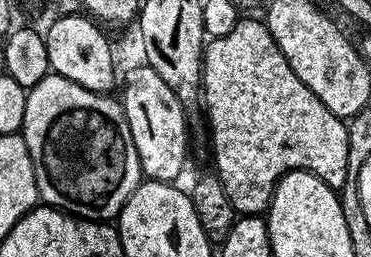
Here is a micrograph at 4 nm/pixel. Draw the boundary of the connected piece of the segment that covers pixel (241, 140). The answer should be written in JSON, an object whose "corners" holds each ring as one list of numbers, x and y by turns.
{"corners":[[240,18,237,26,233,26,233,30,229,30,229,34,216,36,206,45,203,51,202,102,207,107,207,124,211,127,211,152,215,155,215,168,213,168,213,172,214,175,219,177,221,186,225,190,225,194,235,208,236,213,244,216,258,216,266,213,267,206,271,202,271,193,275,191,275,183,286,172,292,172,298,168,304,168,305,171,311,172,317,178,321,178,321,182,325,182,330,188,341,190,345,186,347,169,351,160,351,138,348,125,340,117,334,116,323,105,321,98,317,98,317,94,313,94,313,90,309,90,309,86,305,86,305,82,301,82,301,78,297,78,293,66,289,66,285,54,281,54,281,50,277,46,277,42,273,42,273,34,269,34,267,25,262,19,247,20,247,18]]}

